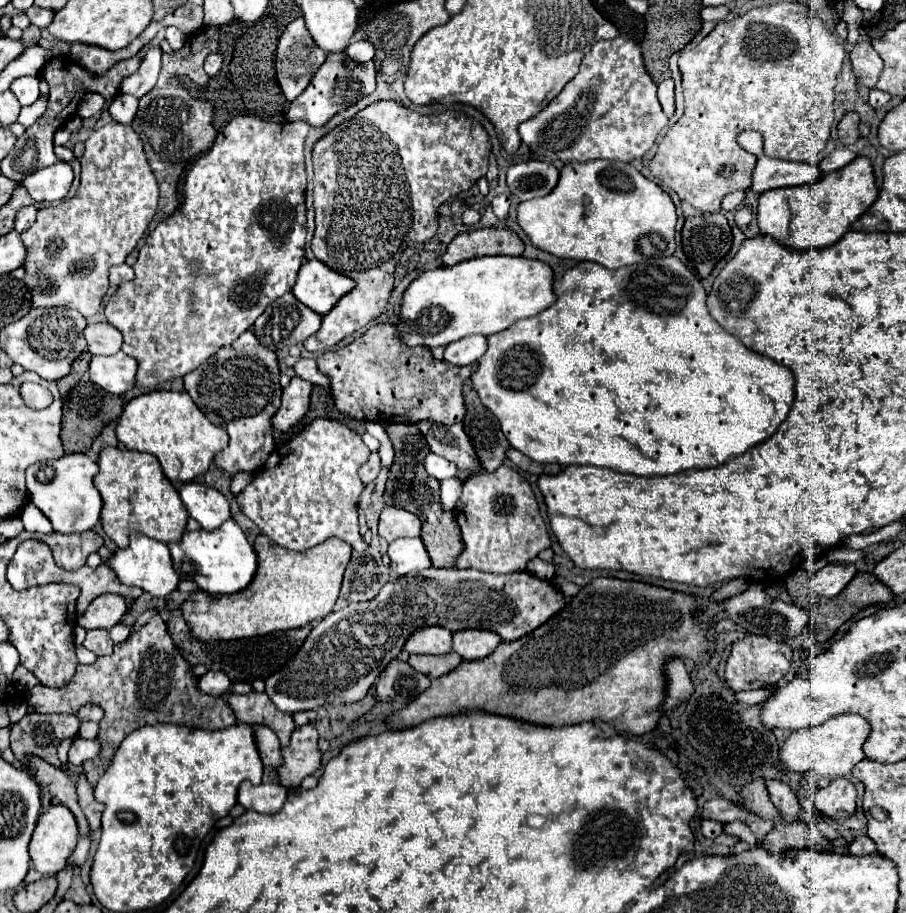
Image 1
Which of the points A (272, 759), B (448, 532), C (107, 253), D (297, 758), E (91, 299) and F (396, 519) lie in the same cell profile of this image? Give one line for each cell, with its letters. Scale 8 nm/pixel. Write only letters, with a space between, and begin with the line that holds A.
A
B
C E
D
F

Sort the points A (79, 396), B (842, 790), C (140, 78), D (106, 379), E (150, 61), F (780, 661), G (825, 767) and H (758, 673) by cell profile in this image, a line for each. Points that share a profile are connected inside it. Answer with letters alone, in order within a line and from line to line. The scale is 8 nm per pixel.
A
B
C E
D
F H
G

